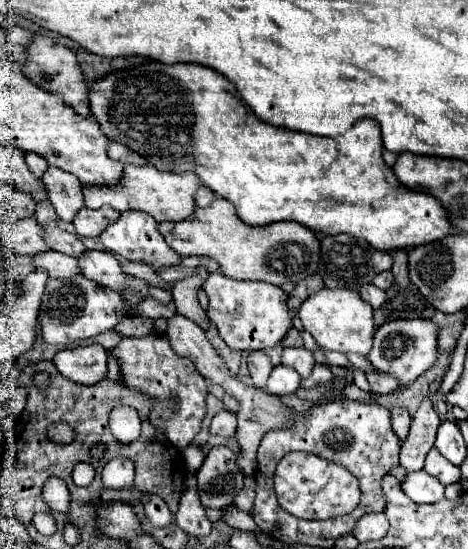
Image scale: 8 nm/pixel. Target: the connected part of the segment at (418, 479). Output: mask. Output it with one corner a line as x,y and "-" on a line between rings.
424,470
406,472
406,478
400,482
402,492
418,504
430,504
444,498
444,486

